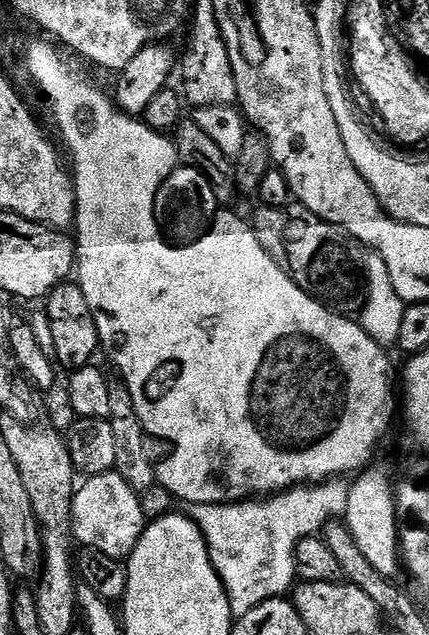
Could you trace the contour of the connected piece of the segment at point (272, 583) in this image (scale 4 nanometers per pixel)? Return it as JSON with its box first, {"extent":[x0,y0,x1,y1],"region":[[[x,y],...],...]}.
{"extent":[189,482,350,615],"region":[[[342,482],[303,484],[261,500],[189,507],[189,517],[200,528],[214,571],[226,589],[231,615],[252,612],[270,598],[283,597],[295,585],[294,553],[300,540],[321,535],[330,522],[345,515],[350,486]]]}

